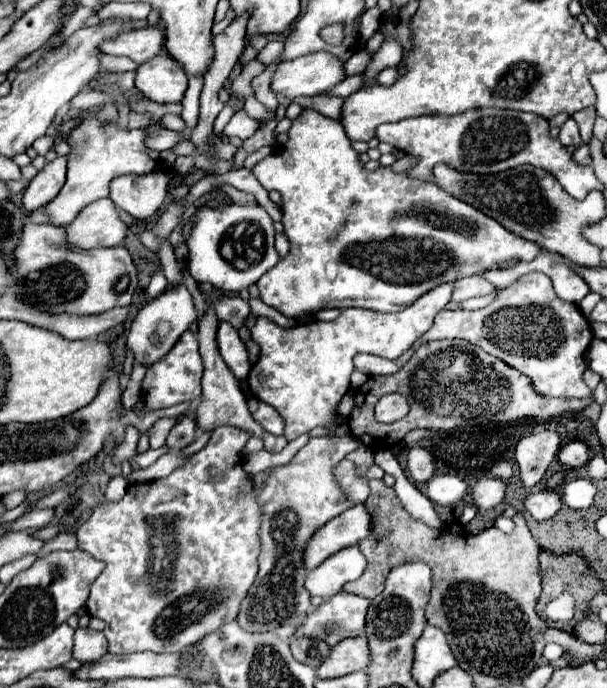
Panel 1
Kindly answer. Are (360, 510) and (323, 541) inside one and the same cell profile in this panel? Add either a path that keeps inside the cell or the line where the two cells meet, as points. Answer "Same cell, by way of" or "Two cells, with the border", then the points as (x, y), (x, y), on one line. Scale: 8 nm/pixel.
Same cell, by way of (346, 534)

